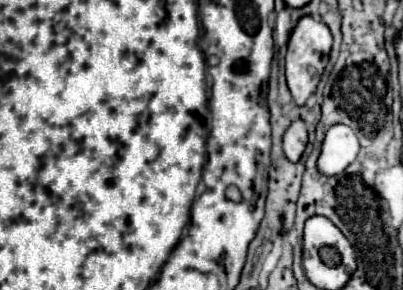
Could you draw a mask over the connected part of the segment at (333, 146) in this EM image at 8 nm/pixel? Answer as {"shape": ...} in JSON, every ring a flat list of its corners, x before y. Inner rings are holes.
{"shape":[[333,125,325,133,317,167,327,177,339,175,355,161,357,151,359,151,359,141,353,129,347,125]]}

